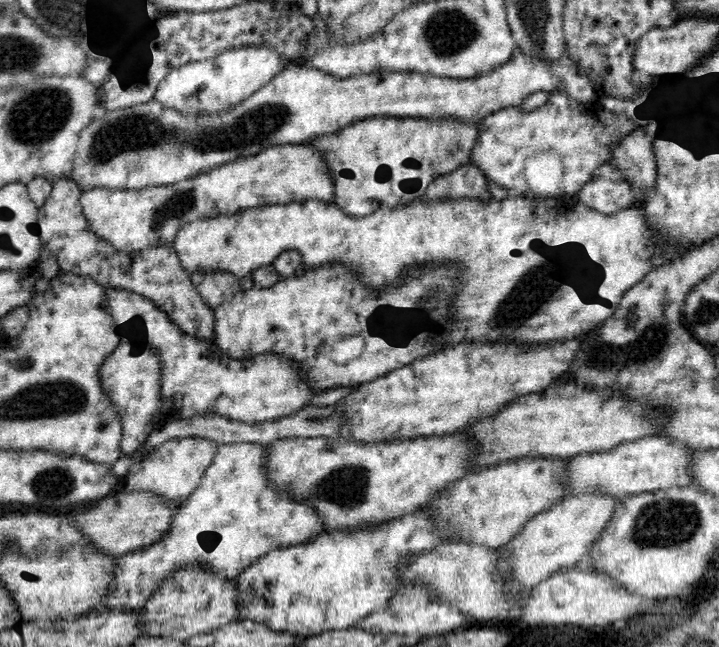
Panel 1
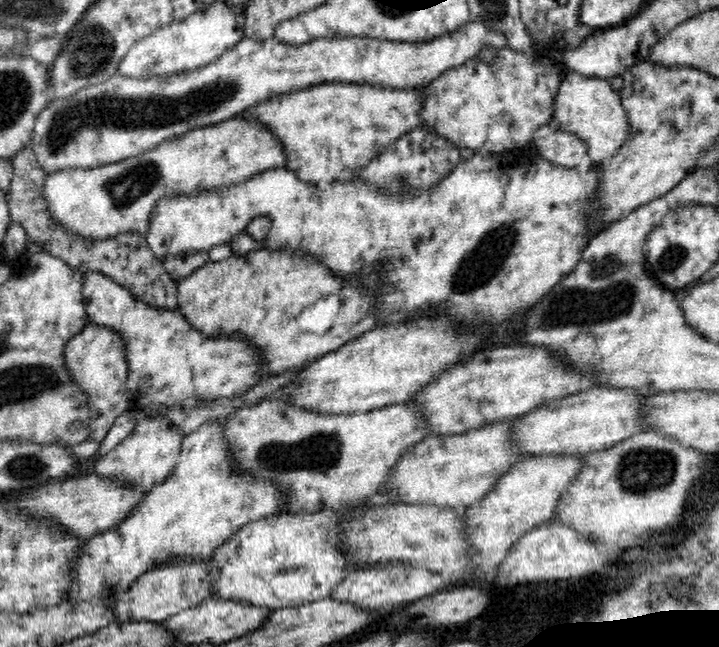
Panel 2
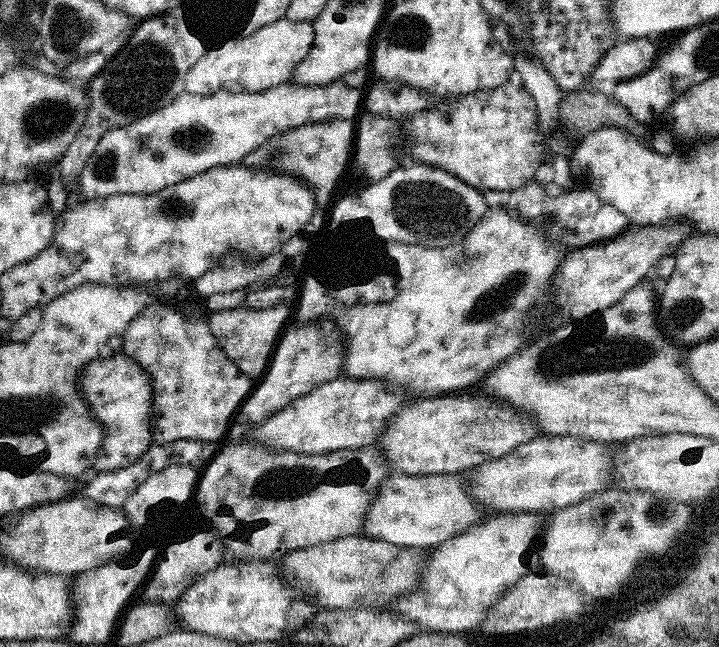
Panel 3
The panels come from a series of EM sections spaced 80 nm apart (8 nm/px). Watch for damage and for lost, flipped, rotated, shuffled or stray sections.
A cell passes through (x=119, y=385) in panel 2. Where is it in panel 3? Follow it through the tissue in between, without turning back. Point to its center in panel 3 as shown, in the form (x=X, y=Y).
(x=120, y=393)

